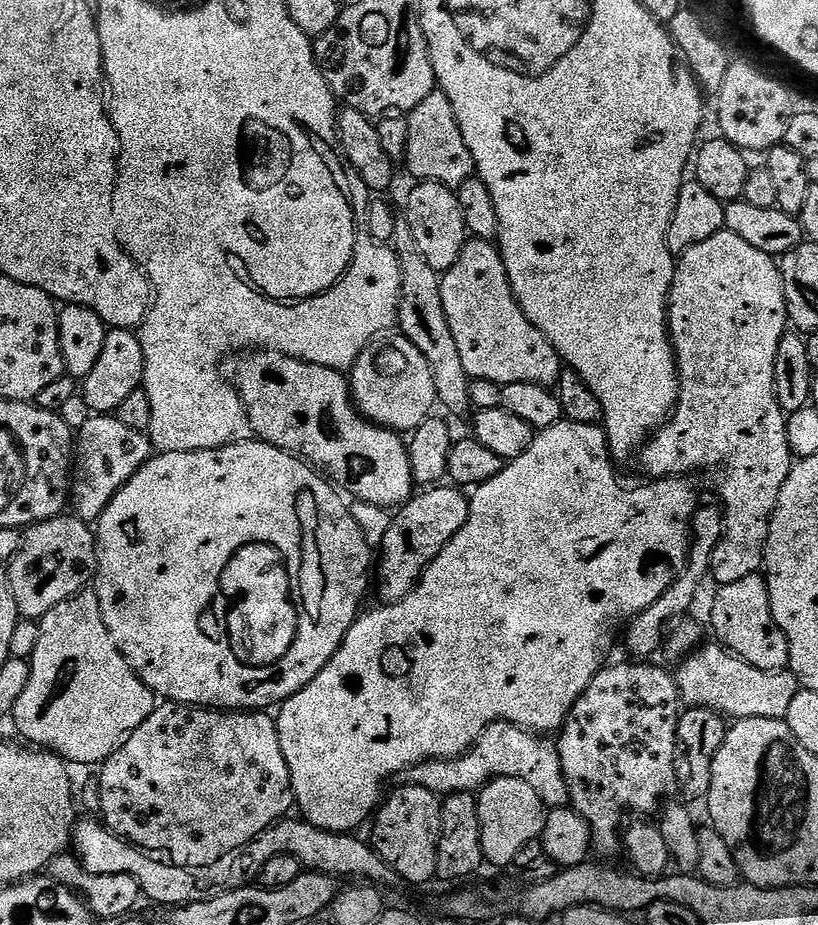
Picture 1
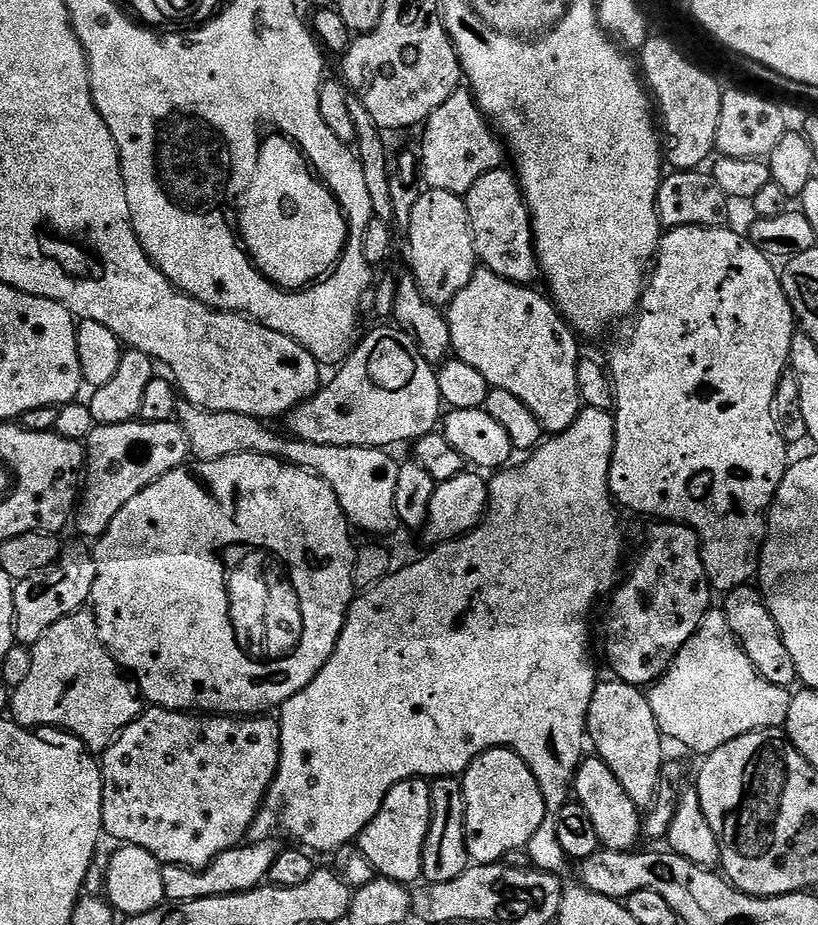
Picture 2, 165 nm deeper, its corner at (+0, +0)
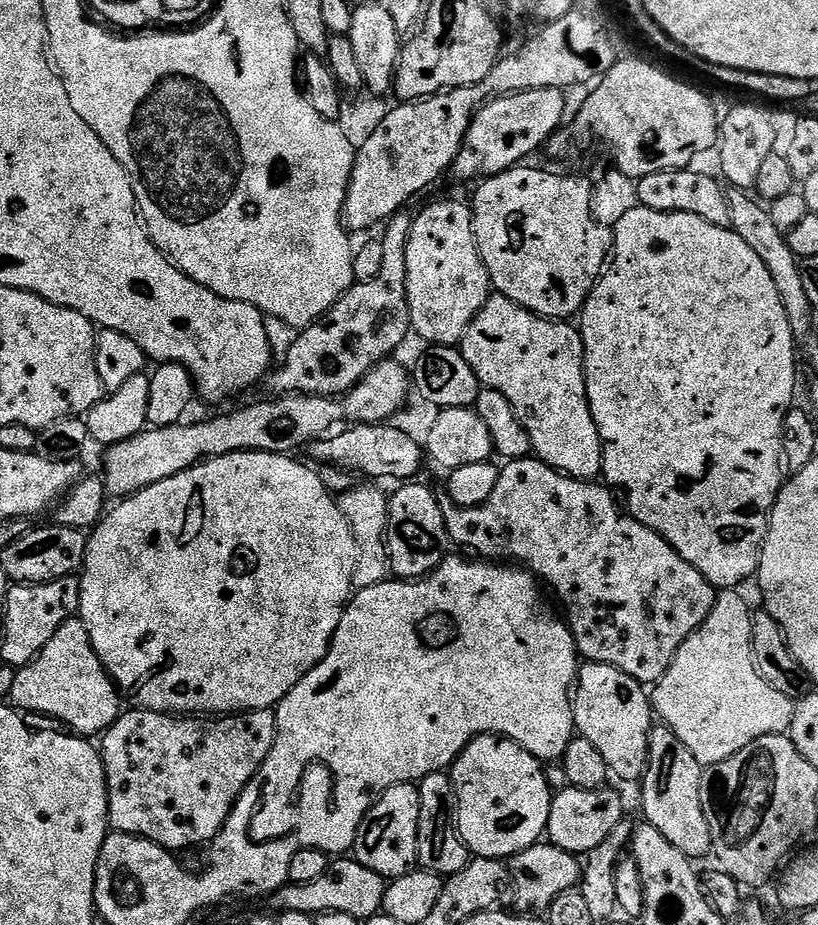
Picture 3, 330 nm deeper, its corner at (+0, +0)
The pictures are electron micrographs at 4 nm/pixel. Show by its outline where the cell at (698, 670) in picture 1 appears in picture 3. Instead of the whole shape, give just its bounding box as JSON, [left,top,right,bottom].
[650,590,796,766]

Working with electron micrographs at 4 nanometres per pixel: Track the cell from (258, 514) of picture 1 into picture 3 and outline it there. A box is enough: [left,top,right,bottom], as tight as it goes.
[78,452,358,714]

